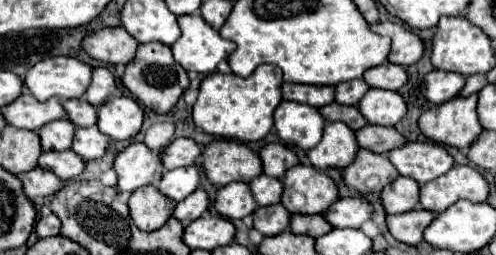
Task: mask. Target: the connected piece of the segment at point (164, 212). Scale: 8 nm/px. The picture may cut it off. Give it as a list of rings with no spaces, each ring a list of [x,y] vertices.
[[[154,185],[140,187],[136,193],[132,193],[128,205],[130,205],[130,217],[142,231],[160,229],[170,219],[176,207],[174,199],[160,195],[160,191]]]

